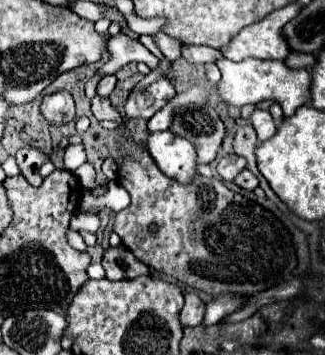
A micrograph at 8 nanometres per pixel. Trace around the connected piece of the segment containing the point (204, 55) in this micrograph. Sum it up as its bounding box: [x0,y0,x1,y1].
[183,46,223,64]

